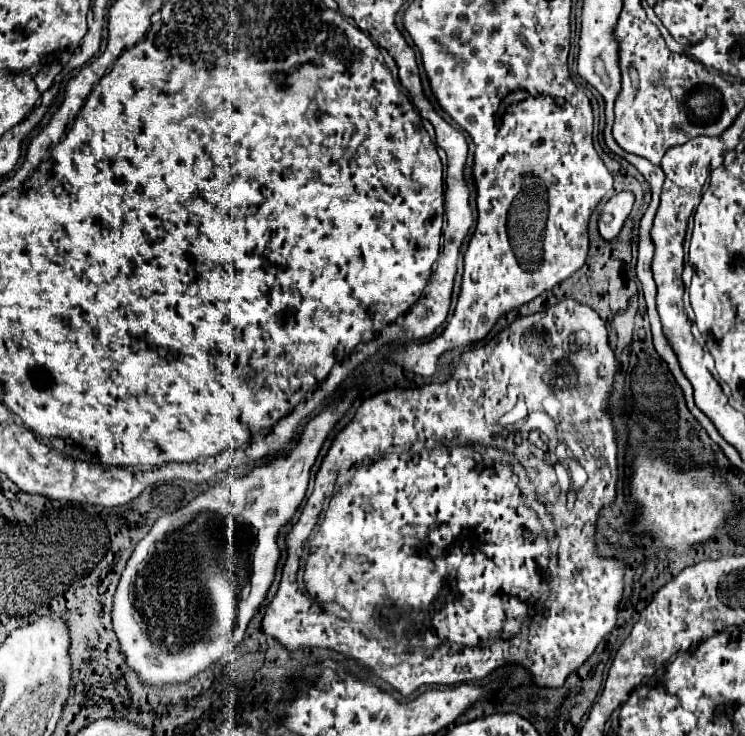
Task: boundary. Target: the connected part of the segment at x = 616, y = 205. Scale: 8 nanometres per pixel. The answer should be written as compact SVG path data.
M619 192L607 200L599 214L599 234L605 240L613 240L619 234L625 218L633 208L633 202L635 202L633 192Z

